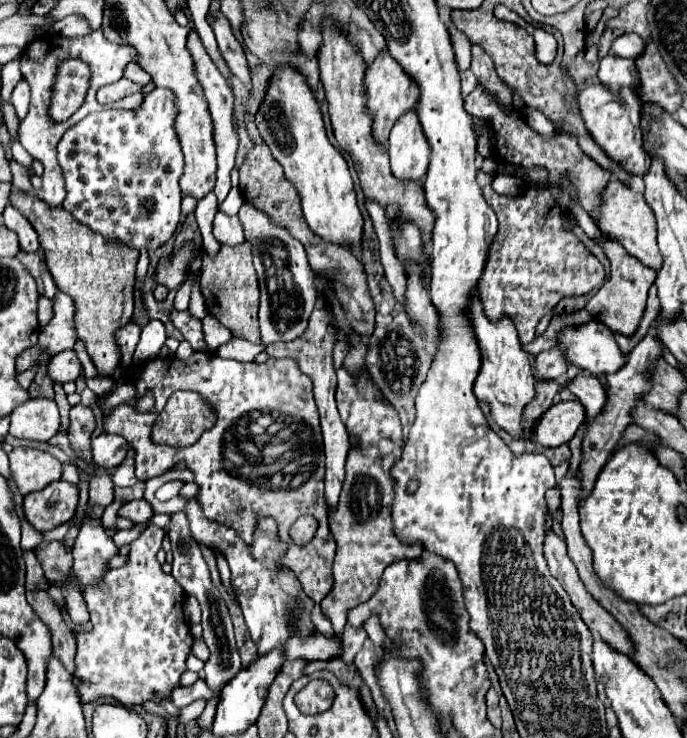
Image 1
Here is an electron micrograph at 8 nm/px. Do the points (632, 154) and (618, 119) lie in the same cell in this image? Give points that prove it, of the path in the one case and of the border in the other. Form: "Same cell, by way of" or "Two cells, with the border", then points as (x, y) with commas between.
Same cell, by way of (621, 140)

